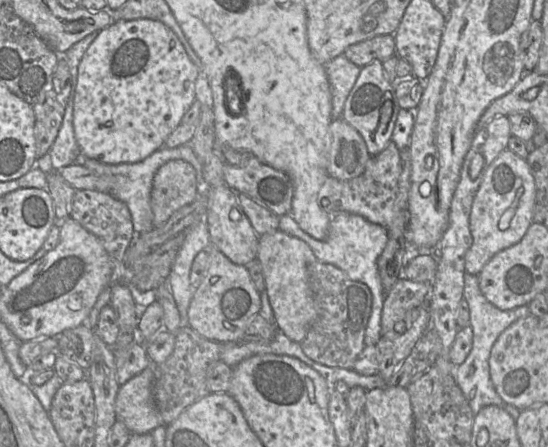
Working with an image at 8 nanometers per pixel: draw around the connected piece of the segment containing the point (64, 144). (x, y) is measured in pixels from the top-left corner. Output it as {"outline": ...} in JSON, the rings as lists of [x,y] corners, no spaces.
{"outline":[[[71,89],[58,135],[48,152],[54,171],[75,163],[77,156],[80,154],[73,129],[74,93]]]}

